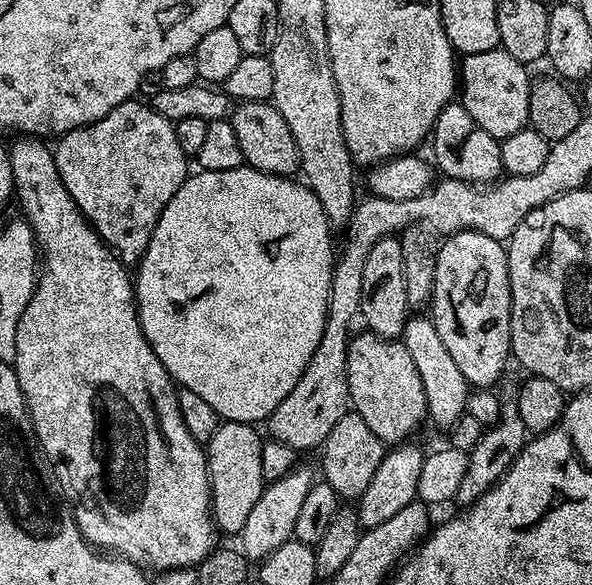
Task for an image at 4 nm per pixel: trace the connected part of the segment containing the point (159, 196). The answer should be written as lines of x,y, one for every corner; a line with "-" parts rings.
133,99
114,107
114,111
94,123
72,129
57,141
60,142
55,142
54,152
58,175
62,175
66,191
70,191
74,203
89,225
125,266
139,266
150,243
150,235
154,235
158,215
162,215
174,191
178,191
178,187
182,187
182,183
190,175
190,159
182,151
182,147
178,147
175,124
166,120
151,104

